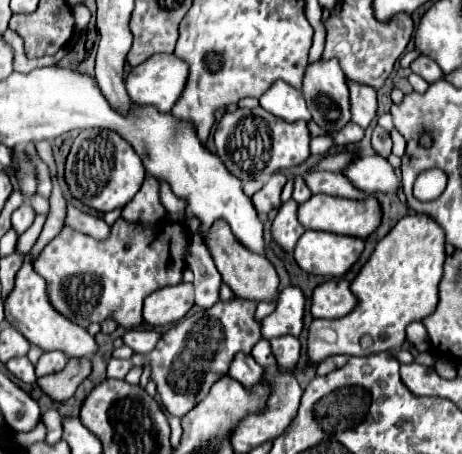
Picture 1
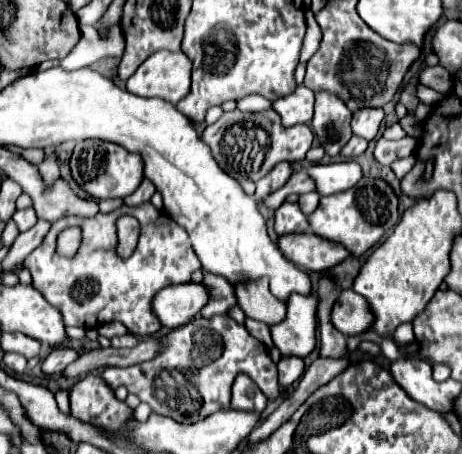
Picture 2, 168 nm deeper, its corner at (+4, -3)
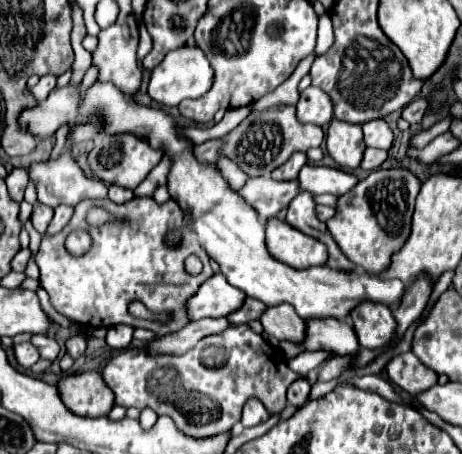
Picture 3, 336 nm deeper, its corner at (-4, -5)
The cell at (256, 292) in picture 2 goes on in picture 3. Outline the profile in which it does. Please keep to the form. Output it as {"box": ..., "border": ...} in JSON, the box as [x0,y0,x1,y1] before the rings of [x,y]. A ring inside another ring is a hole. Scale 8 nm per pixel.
{"box":[260,303,304,341],"border":[[[280,303],[276,307],[268,307],[264,315],[260,317],[260,323],[268,335],[274,335],[276,339],[288,339],[288,341],[302,341],[304,339],[304,319],[288,307],[288,303]]]}

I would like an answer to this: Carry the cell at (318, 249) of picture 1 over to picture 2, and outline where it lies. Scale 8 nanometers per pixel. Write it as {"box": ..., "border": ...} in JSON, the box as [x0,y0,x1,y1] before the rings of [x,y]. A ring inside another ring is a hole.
{"box":[278,233,350,273],"border":[[[314,233],[280,235],[278,249],[296,267],[306,271],[316,271],[316,273],[332,269],[334,265],[342,263],[350,255],[348,249],[342,249],[342,245],[336,245]]]}

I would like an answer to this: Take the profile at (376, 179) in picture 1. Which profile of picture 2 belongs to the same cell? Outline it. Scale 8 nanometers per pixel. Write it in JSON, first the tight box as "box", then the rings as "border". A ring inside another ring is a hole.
{"box":[306,161,362,195],"border":[[[356,161],[330,163],[330,165],[310,165],[306,169],[320,195],[330,195],[354,187],[362,179],[362,169]]]}

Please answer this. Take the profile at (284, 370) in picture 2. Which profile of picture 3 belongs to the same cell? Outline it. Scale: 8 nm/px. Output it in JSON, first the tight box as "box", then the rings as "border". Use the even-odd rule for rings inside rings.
{"box":[288,379,310,407],"border":[[[296,379],[288,387],[288,401],[296,407],[302,407],[308,401],[308,395],[310,395],[310,383],[306,379]]]}

